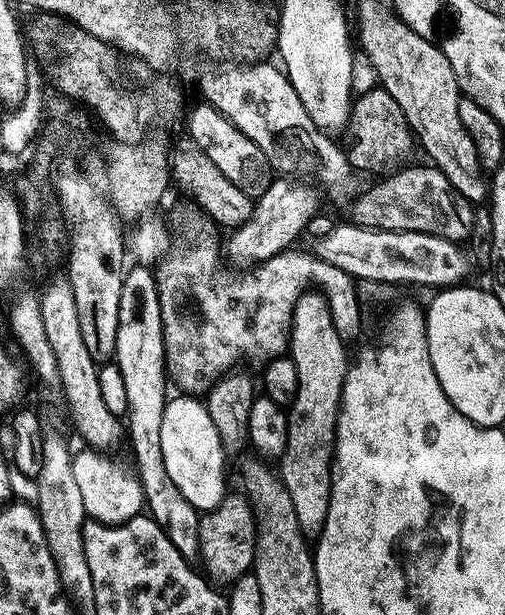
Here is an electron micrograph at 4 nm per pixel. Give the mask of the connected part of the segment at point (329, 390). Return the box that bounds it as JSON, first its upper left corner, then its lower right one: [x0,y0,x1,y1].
[276,290,348,538]

